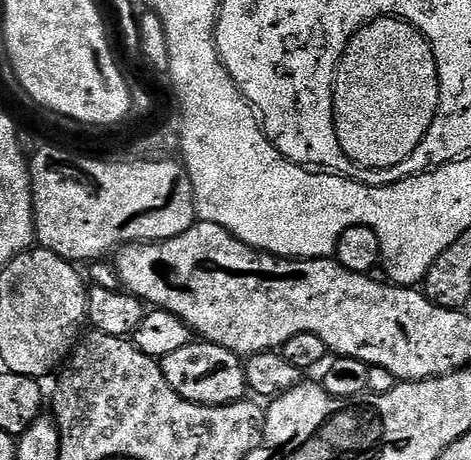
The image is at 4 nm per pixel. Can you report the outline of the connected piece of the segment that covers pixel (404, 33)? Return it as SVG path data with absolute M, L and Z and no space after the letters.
M382 16L379 20L372 20L371 23L364 24L349 40L349 45L345 47L345 53L337 63L337 73L333 76L333 129L337 132L339 146L343 150L343 154L347 154L347 158L361 168L399 166L399 162L406 160L415 150L415 146L419 146L419 142L423 142L427 130L431 130L431 122L435 122L440 97L439 70L435 62L433 47L430 46L429 40L418 28L413 24L408 24L405 20L398 20L395 16Z

